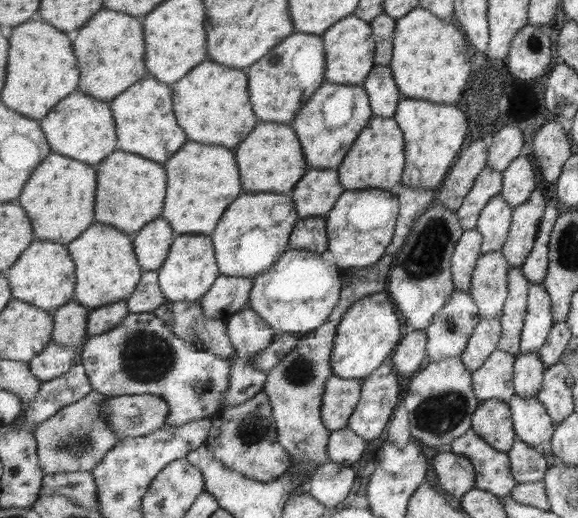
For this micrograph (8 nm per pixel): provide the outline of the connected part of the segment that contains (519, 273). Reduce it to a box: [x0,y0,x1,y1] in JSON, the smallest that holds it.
[499,267,531,355]

